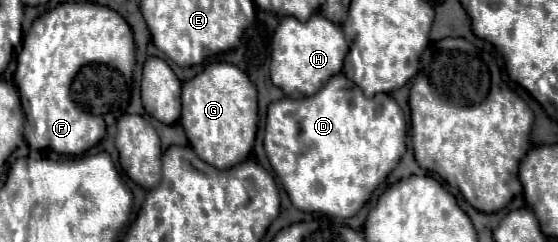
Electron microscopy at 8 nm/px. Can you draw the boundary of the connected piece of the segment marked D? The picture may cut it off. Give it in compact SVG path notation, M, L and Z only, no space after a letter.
M339 73L331 77L331 81L327 81L327 85L319 93L311 97L283 97L269 105L265 125L265 151L293 207L307 213L325 213L331 217L347 219L365 205L371 193L397 167L407 149L405 135L407 125L403 111L391 95L379 93L375 95L375 99L367 99L359 85Z

